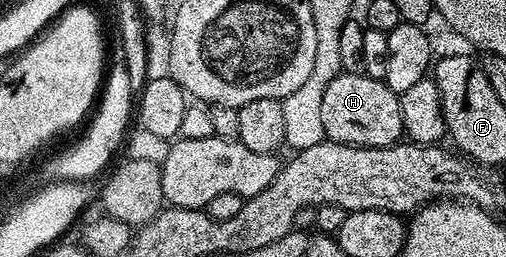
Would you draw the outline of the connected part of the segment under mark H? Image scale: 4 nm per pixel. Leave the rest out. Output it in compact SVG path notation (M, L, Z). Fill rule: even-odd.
M337 74L323 92L323 128L331 142L348 146L396 146L402 141L405 125L401 115L401 100L380 78L360 74Z

